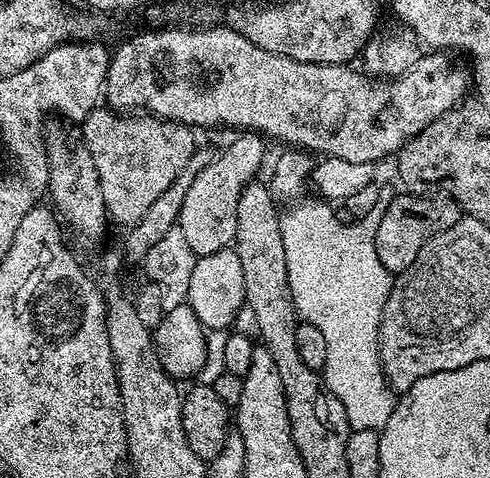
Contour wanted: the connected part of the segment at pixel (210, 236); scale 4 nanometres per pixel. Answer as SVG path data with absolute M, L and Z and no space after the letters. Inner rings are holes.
M248 131L238 135L241 136L235 138L220 156L217 155L195 177L183 201L177 225L197 257L228 248L234 242L240 195L246 184L258 176L256 173L263 163L264 138Z

